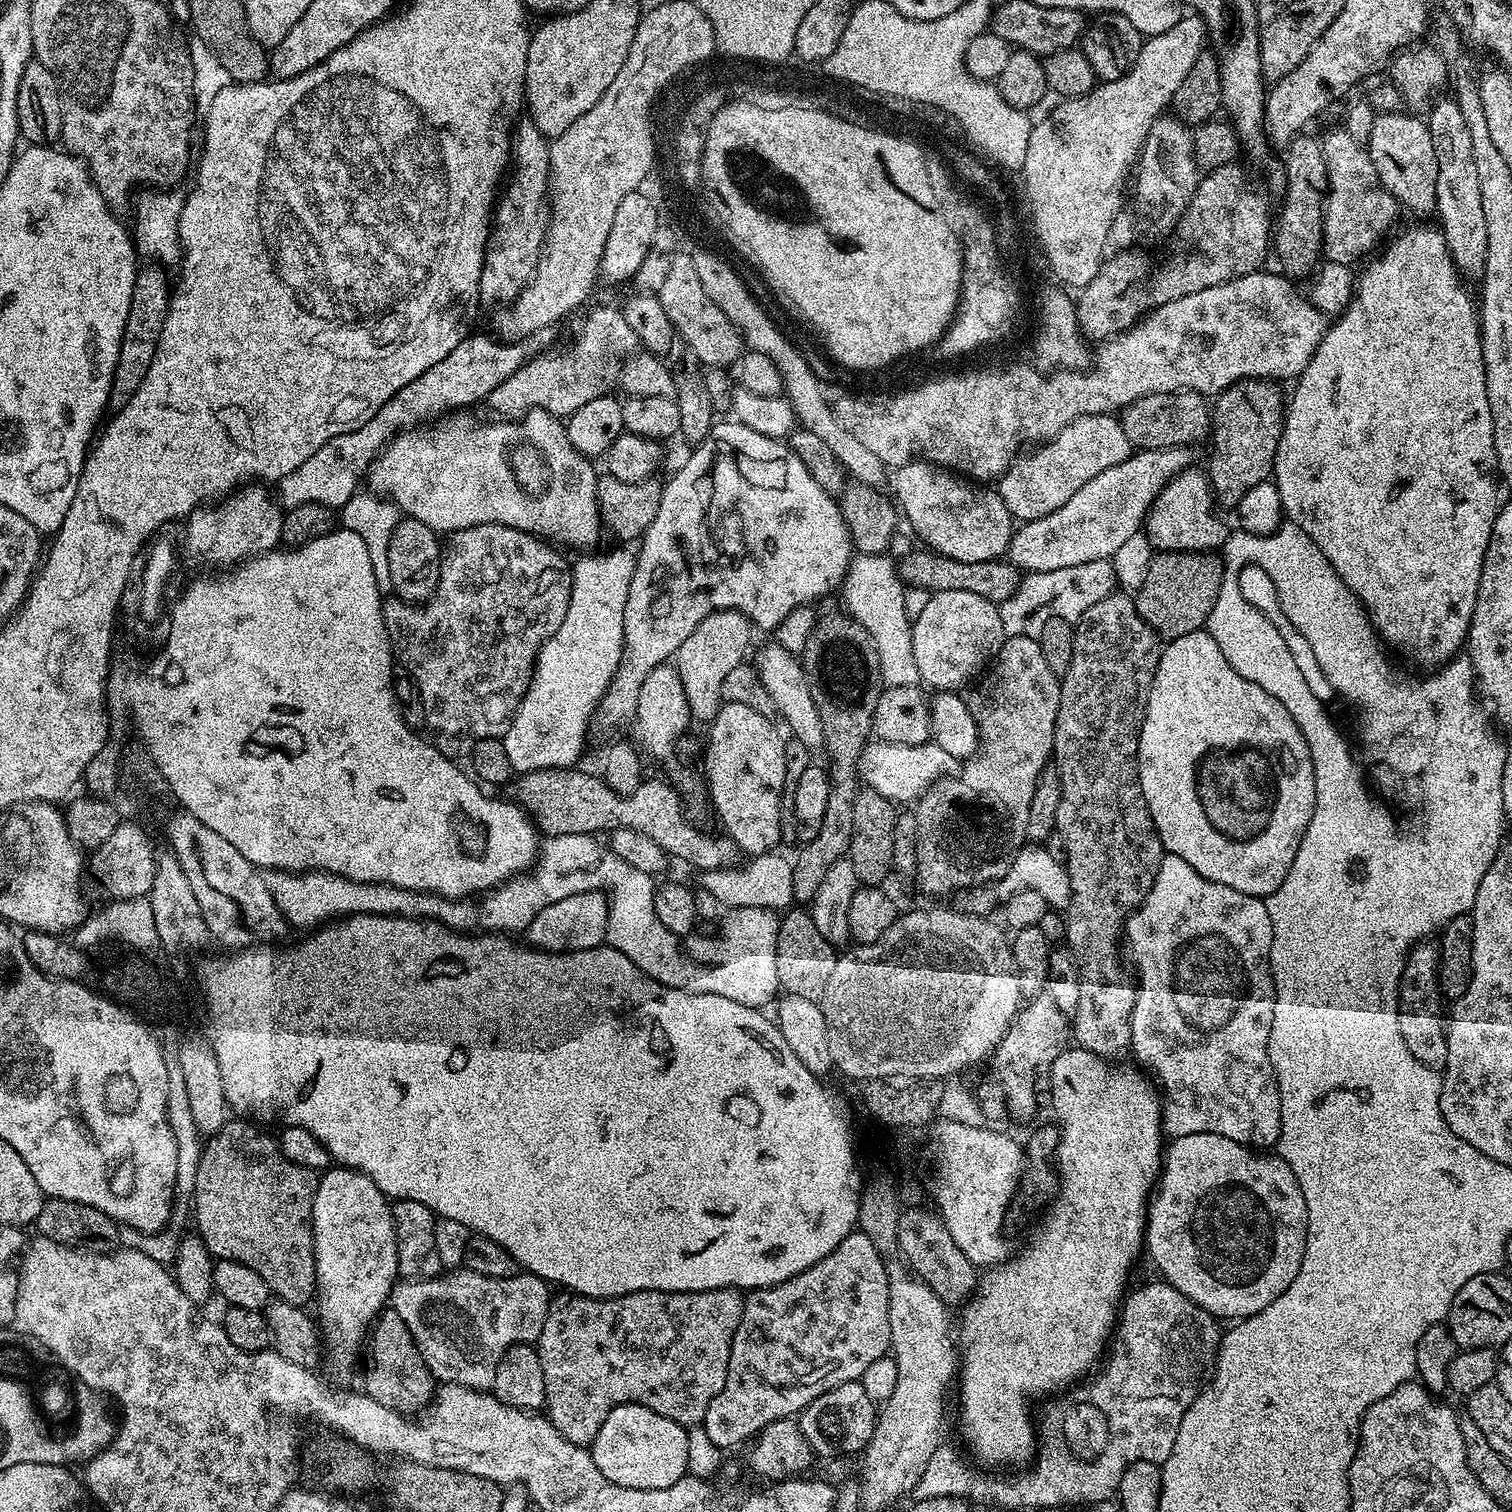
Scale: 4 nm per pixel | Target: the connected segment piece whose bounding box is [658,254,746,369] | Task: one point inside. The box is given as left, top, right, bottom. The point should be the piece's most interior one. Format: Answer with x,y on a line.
710,335

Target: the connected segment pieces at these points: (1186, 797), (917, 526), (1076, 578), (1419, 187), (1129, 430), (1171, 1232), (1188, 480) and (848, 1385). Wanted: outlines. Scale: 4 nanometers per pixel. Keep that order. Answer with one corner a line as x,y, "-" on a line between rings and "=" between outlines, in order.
1206,630
1182,634
1182,638
1174,638
1163,645
1158,670
1150,686
1150,698
1146,702
1144,721
1140,727
1136,773
1142,786
1142,794
1146,798
1146,806
1150,810
1150,818
1164,844
1165,853
1190,862
1190,866
1194,866
1194,870
1198,870
1202,878
1213,880
1215,884
1230,886
1242,894
1267,898
1271,892
1278,890
1278,886
1282,886
1286,874
1290,874
1294,854
1298,854
1302,834
1306,834
1306,826
1310,826
1310,818
1314,814
1316,779
1312,755
1302,730
1294,722
1294,718
1290,718
1290,710
1286,710
1286,706
1282,706
1282,702
1278,702
1274,694
1266,694
1262,686
1242,678
1242,674
1238,674
1238,670
1234,670
1234,666
1226,662
1226,654
1218,650
1218,642
1214,642
1214,638
=
912,461
895,469
892,486
894,482
895,499
903,517
905,514
915,532
927,543
925,545
937,555
954,558
958,562
982,562
1003,557
1008,551
1016,526
1009,508
997,491
982,490
980,488
983,487
958,479
949,469
928,461
=
1095,559
1094,562
1084,562
1079,566
1066,566
1059,570
1038,571
1027,573
1020,582
1017,592
1001,603
999,617
1007,637
1034,637
1039,639
1046,622
1052,617
1060,617
1068,623
1075,623
1090,608
1104,597
1108,597
1117,589
1118,583
1113,563
1107,559
=
1384,110
1375,117
1366,141
1366,151
1382,186
1396,200
1401,209
1409,208
1412,212
1436,212
1436,179
1438,178
1438,160
1434,158
1434,142
1430,130
1423,119
1407,116
1404,110
=
1167,392
1138,398
1119,417
1133,449
1195,446
1210,432
1210,404
1198,392
=
1186,1134
1175,1137
1167,1145
1162,1157
1162,1175
1154,1189
1148,1205
1148,1219
1146,1221
1146,1252
1152,1255
1156,1268
1161,1272
1163,1279
1174,1290
1186,1294
1202,1310
1206,1310
1212,1316
1221,1321
1239,1322
1248,1317
1266,1310
1274,1298
1278,1298
1294,1282
1298,1270
1302,1266
1302,1258
1306,1250
1306,1238
1308,1237
1308,1215
1306,1214
1306,1202
1302,1198
1302,1190
1286,1162
1279,1154
1261,1154
1253,1150
1249,1145
1239,1144
1222,1134
=
1188,467
1177,474
1154,500
1145,519
1144,533
1157,551
1209,552
1221,549
1228,537
1216,516
1216,503
1207,475
=
851,1380
834,1386
834,1390
814,1398
799,1413
799,1428
817,1457
863,1453
874,1438
878,1404
862,1385
860,1380

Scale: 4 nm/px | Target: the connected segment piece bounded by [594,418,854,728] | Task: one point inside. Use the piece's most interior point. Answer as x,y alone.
742,525

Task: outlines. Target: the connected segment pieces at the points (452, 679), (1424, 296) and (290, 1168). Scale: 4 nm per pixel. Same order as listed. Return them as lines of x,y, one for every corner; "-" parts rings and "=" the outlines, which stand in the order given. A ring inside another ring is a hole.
483,524
482,526
463,528
462,530
451,533
451,535
447,537
446,543
443,545
442,555
440,557
440,577
437,580
435,592
428,600
424,603
408,603
399,598
391,598
392,600
385,599
383,601
384,625
388,631
388,641
392,644
392,654
395,663
399,665
399,667
405,668
405,670
408,671
409,676
412,677
412,681
418,686
418,694
420,695
420,701
424,707
424,722
427,731
432,731
432,736
430,735
431,743
435,744
436,748
444,756
449,758
461,758
460,756
467,757
469,753
471,753
472,747
475,746
478,741
494,740
503,737
504,733
508,731
509,726
512,725
512,718
516,715
516,708
520,705
520,700
524,696
524,691
528,689
528,685
532,682
532,669
536,666
536,655
539,654
541,646
543,646
544,643
547,642
558,630
558,626
562,626
562,618
566,618
566,610
570,606
570,594
572,593
572,568
570,567
570,564
567,564
567,562
555,552
555,550
557,551
551,543
533,536
531,532
523,532
517,528
511,528
510,526
502,526
501,524
=
1432,226
1432,228
1408,228
1408,229
1406,229
1406,230
1405,230
1405,232
1404,232
1404,233
1402,233
1402,234
1401,234
1401,236
1396,236
1396,237
1395,237
1395,236
1396,236
1396,235
1393,235
1393,236
1392,236
1392,237
1391,237
1391,239
1389,239
1389,240
1388,240
1388,241
1387,241
1387,244
1386,244
1386,247
1385,247
1385,248
1384,248
1384,249
1383,249
1383,251
1381,251
1381,252
1380,252
1380,253
1379,253
1379,255
1377,255
1377,256
1376,256
1376,257
1375,257
1375,258
1372,258
1372,259
1376,259
1376,258
1377,258
1377,260
1372,260
1372,259
1369,259
1369,260
1368,260
1368,261
1367,261
1367,263
1368,263
1368,262
1369,262
1369,264
1368,264
1368,265
1366,265
1366,266
1365,266
1365,268
1364,268
1364,273
1362,273
1362,274
1361,274
1361,276
1360,276
1360,273
1359,273
1359,276
1358,276
1358,279
1357,279
1357,280
1356,280
1356,281
1355,281
1355,284
1354,284
1354,295
1353,295
1353,297
1352,297
1352,300
1351,300
1351,301
1350,301
1350,302
1349,302
1349,304
1348,304
1348,306
1347,306
1347,308
1345,308
1345,309
1344,309
1344,311
1343,311
1343,312
1341,312
1341,313
1339,313
1339,315
1337,315
1337,316
1336,316
1336,317
1335,317
1335,320
1336,320
1336,324
1335,324
1335,320
1334,320
1334,323
1333,323
1333,324
1332,324
1332,325
1331,325
1331,327
1329,327
1329,329
1328,329
1328,331
1327,331
1327,332
1325,332
1325,333
1324,333
1324,337
1323,337
1323,338
1322,338
1322,342
1321,342
1321,343
1320,343
1320,345
1319,345
1319,346
1318,346
1318,350
1317,350
1317,351
1316,351
1316,353
1315,353
1315,354
1313,354
1313,355
1312,355
1312,357
1311,357
1311,358
1310,358
1310,362
1309,362
1309,363
1308,363
1308,365
1307,365
1307,366
1306,366
1306,370
1305,370
1305,371
1304,371
1304,372
1303,372
1303,373
1302,373
1302,374
1301,374
1301,376
1299,376
1299,378
1298,378
1298,379
1297,379
1297,380
1296,380
1296,381
1295,381
1295,384
1294,384
1294,387
1296,387
1296,389
1294,389
1294,390
1293,390
1293,392
1292,392
1292,396
1291,396
1291,392
1290,392
1290,399
1289,399
1289,400
1288,400
1288,401
1287,401
1287,404
1286,404
1286,415
1285,415
1285,418
1284,418
1284,429
1283,429
1283,430
1282,430
1282,434
1281,434
1281,435
1280,435
1280,441
1279,441
1279,442
1278,442
1278,450
1277,450
1277,451
1276,451
1276,457
1275,457
1275,458
1274,458
1274,462
1273,462
1273,463
1272,463
1272,476
1273,476
1273,477
1274,477
1274,483
1275,483
1275,485
1276,485
1276,488
1277,488
1277,490
1278,490
1278,494
1280,494
1280,495
1281,495
1281,506
1282,506
1282,508
1283,508
1283,515
1284,515
1284,516
1285,516
1285,517
1287,517
1287,519
1288,519
1288,520
1289,520
1289,521
1291,521
1291,523
1294,523
1294,524
1297,524
1297,526
1299,526
1299,527
1300,527
1300,528
1301,528
1301,529
1302,529
1302,530
1306,530
1306,534
1310,534
1310,538
1311,538
1311,539
1312,539
1312,541
1313,541
1313,542
1315,542
1315,543
1316,543
1316,545
1317,545
1317,546
1318,546
1318,550
1322,550
1322,554
1326,554
1326,558
1327,558
1327,559
1328,559
1328,561
1329,561
1329,562
1330,562
1330,566
1334,566
1334,570
1335,570
1335,571
1336,571
1336,572
1337,572
1337,573
1338,573
1338,574
1339,574
1339,576
1340,576
1340,577
1341,577
1341,578
1342,578
1342,582
1346,582
1346,586
1350,586
1350,590
1351,590
1351,591
1352,591
1352,593
1354,593
1354,594
1355,594
1355,595
1356,595
1356,596
1357,596
1357,597
1358,597
1358,599
1360,599
1360,605
1361,605
1361,606
1362,606
1362,607
1363,607
1363,608
1364,608
1364,612
1365,612
1365,613
1366,613
1366,614
1367,614
1367,615
1368,615
1368,621
1370,621
1370,623
1372,623
1372,628
1373,628
1373,629
1374,629
1374,631
1376,631
1376,634
1377,634
1377,636
1379,636
1379,637
1380,637
1380,639
1381,639
1381,641
1383,641
1383,643
1384,643
1384,644
1385,644
1385,645
1387,645
1387,647
1388,647
1388,648
1389,648
1389,649
1391,649
1391,648
1390,648
1390,647
1392,647
1392,648
1397,648
1397,650
1398,650
1398,651
1400,651
1400,652
1401,652
1401,654
1402,654
1402,655
1404,655
1404,656
1405,656
1405,658
1406,658
1406,659
1408,659
1408,660
1413,660
1413,662
1414,662
1414,663
1416,663
1416,664
1421,664
1421,666
1422,666
1422,667
1424,667
1424,670
1432,670
1432,669
1435,669
1435,668
1436,668
1436,667
1437,667
1437,666
1443,666
1443,665
1445,665
1445,664
1447,664
1447,663
1448,663
1448,661
1449,661
1449,660
1451,660
1451,659
1453,659
1453,657
1455,657
1455,656
1456,656
1456,655
1457,655
1457,653
1459,653
1459,652
1456,652
1456,651
1458,651
1458,650
1459,650
1459,648
1460,648
1460,651
1461,651
1461,649
1463,649
1463,648
1464,648
1464,647
1465,647
1465,644
1466,644
1466,641
1467,641
1467,639
1468,639
1468,627
1469,627
1469,626
1470,626
1470,618
1471,618
1471,617
1472,617
1472,615
1473,615
1473,614
1474,614
1474,602
1475,602
1475,601
1476,601
1476,595
1477,595
1477,594
1478,594
1478,582
1479,582
1479,581
1480,581
1480,579
1481,579
1481,578
1482,578
1482,562
1483,562
1483,561
1484,561
1484,555
1485,555
1485,554
1486,554
1486,546
1487,546
1487,545
1488,545
1488,543
1489,543
1489,542
1490,542
1490,530
1491,530
1491,529
1492,529
1492,523
1493,523
1493,522
1494,522
1494,518
1495,518
1495,517
1496,517
1496,514
1497,514
1497,511
1498,511
1498,503
1497,503
1497,504
1496,504
1496,484
1497,484
1497,488
1498,488
1498,469
1497,469
1497,466
1496,466
1496,451
1495,451
1495,450
1494,450
1494,434
1493,434
1493,433
1492,433
1492,419
1491,419
1491,418
1490,418
1490,402
1489,402
1489,401
1488,401
1488,399
1487,399
1487,398
1486,398
1486,370
1485,370
1485,369
1484,369
1484,359
1483,359
1483,358
1482,358
1482,346
1481,346
1481,345
1480,345
1480,317
1479,317
1479,315
1478,315
1478,308
1477,308
1477,305
1476,305
1476,304
1475,304
1475,303
1474,303
1474,296
1473,296
1473,293
1472,293
1472,296
1471,296
1471,294
1470,294
1470,293
1468,293
1468,292
1467,292
1467,290
1466,290
1466,289
1464,289
1464,287
1466,287
1466,284
1465,284
1465,281
1464,281
1464,280
1463,280
1463,279
1462,279
1462,277
1461,277
1461,275
1460,275
1460,271
1458,271
1458,270
1457,270
1457,268
1456,268
1456,264
1455,264
1455,262
1453,262
1453,261
1452,261
1452,255
1451,255
1451,254
1449,254
1449,253
1448,253
1448,243
1446,243
1446,242
1445,242
1445,240
1444,240
1444,233
1443,233
1443,232
1441,232
1441,231
1440,231
1440,229
1439,229
1439,227
1436,227
1436,226
=
229,1119
222,1130
211,1137
212,1148
205,1147
201,1151
200,1163
196,1165
195,1231
216,1260
237,1260
250,1266
250,1270
254,1270
254,1274
266,1282
273,1297
308,1306
317,1295
312,1211
318,1176
287,1160
279,1143
259,1130
264,1131
247,1119

